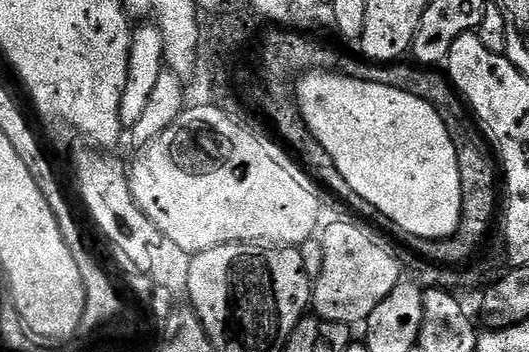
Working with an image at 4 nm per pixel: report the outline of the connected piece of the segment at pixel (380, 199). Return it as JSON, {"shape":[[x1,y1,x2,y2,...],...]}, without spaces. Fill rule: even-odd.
{"shape":[[336,70,306,71,296,84,297,108,305,119,308,135,314,136,327,154,331,154,331,162,335,162,339,174,343,174,347,186,351,186,366,205,382,212,391,223,398,224,417,240,447,240,457,235,463,210,459,149,450,125,445,125,448,124,446,117,440,116,428,100,370,80,342,76]]}

